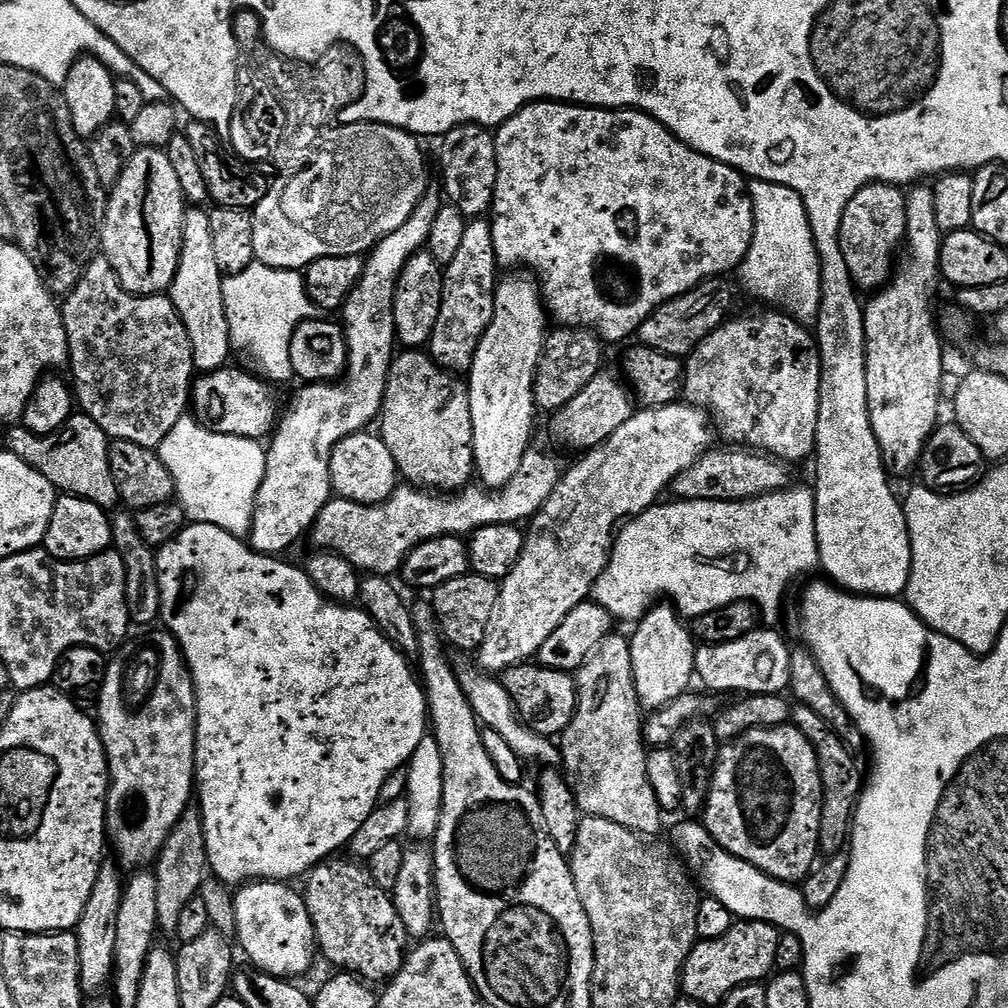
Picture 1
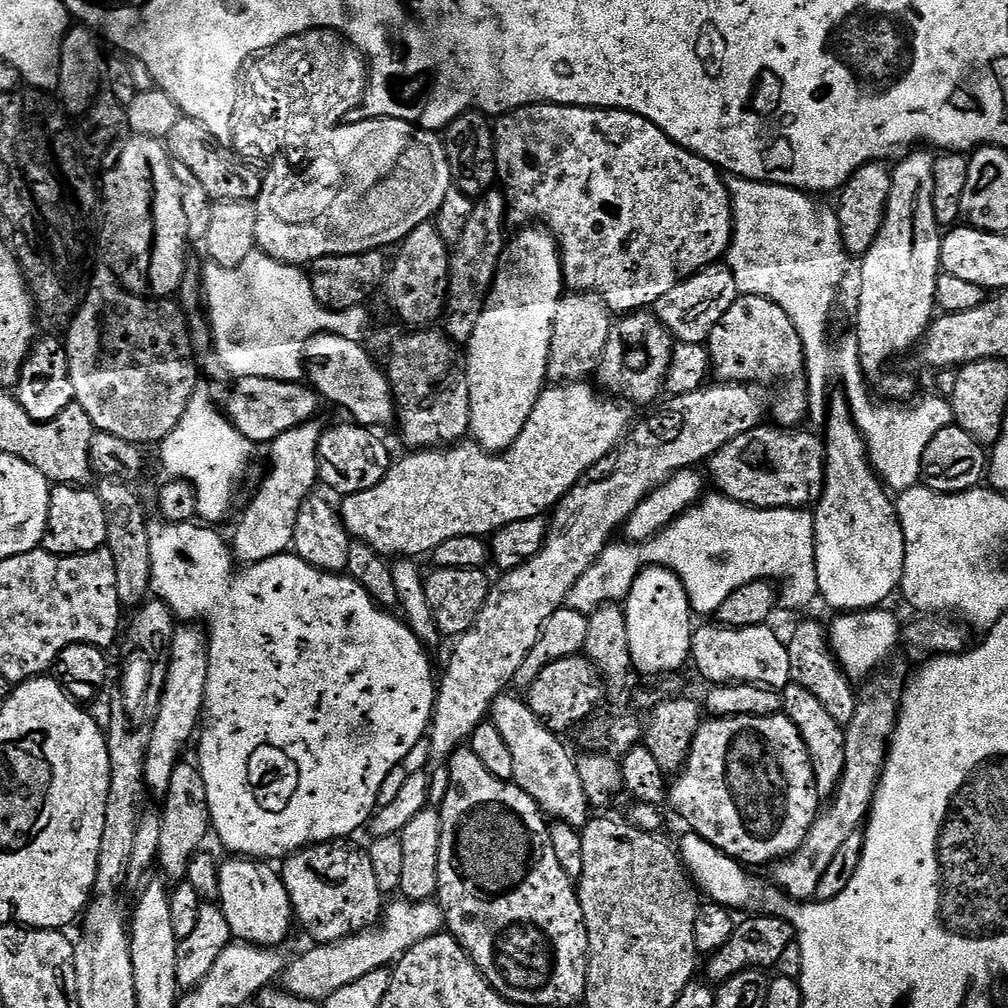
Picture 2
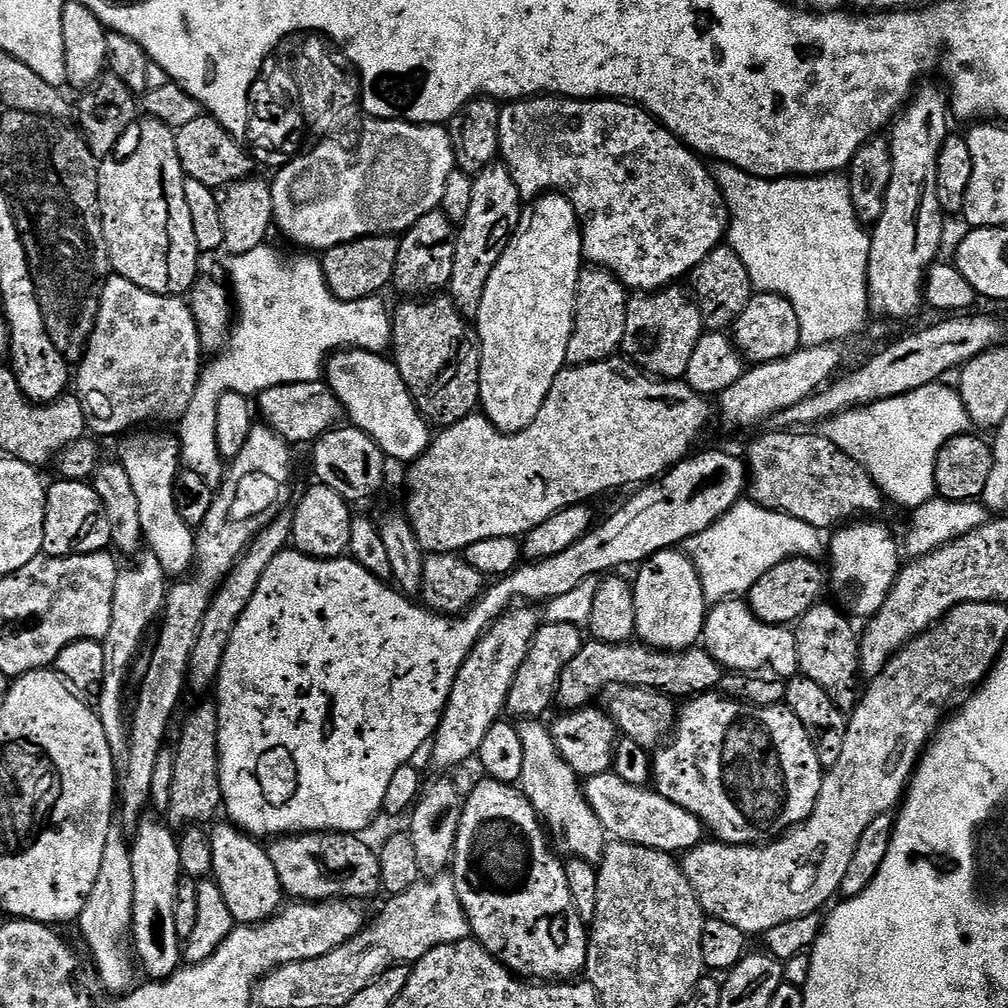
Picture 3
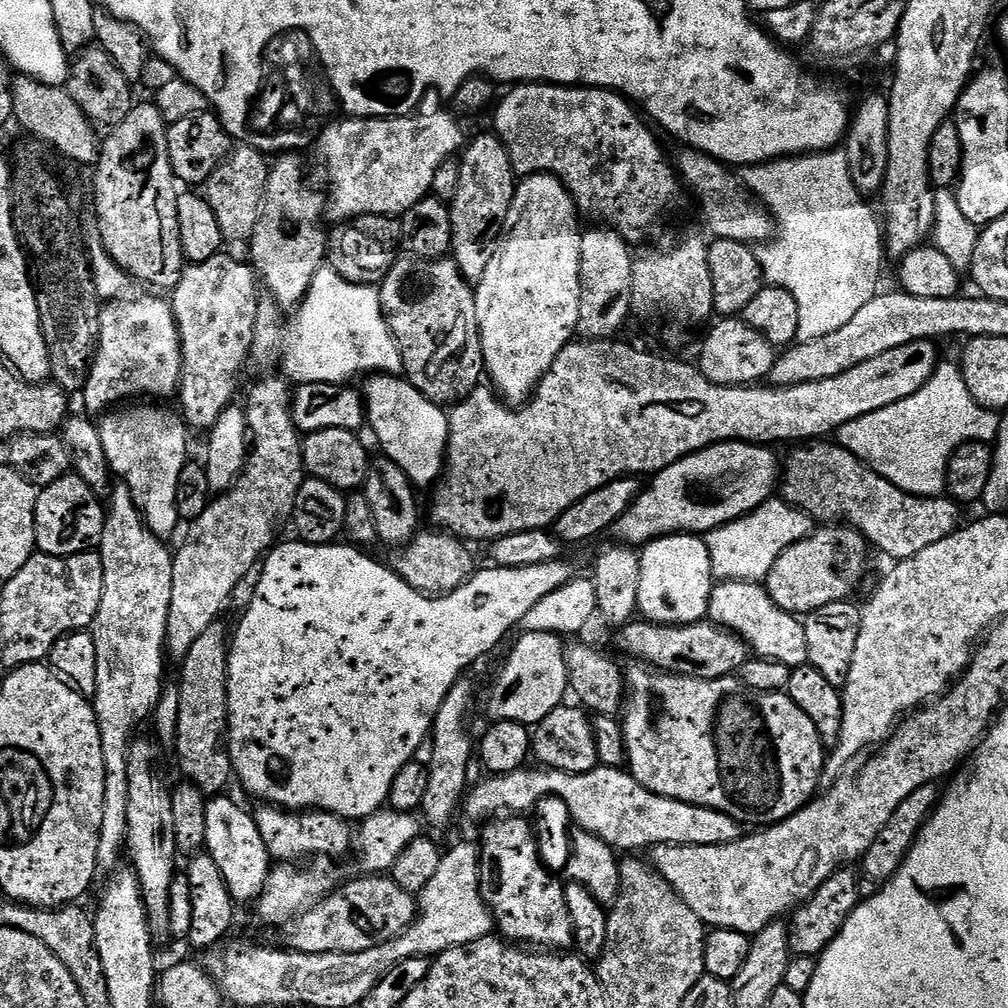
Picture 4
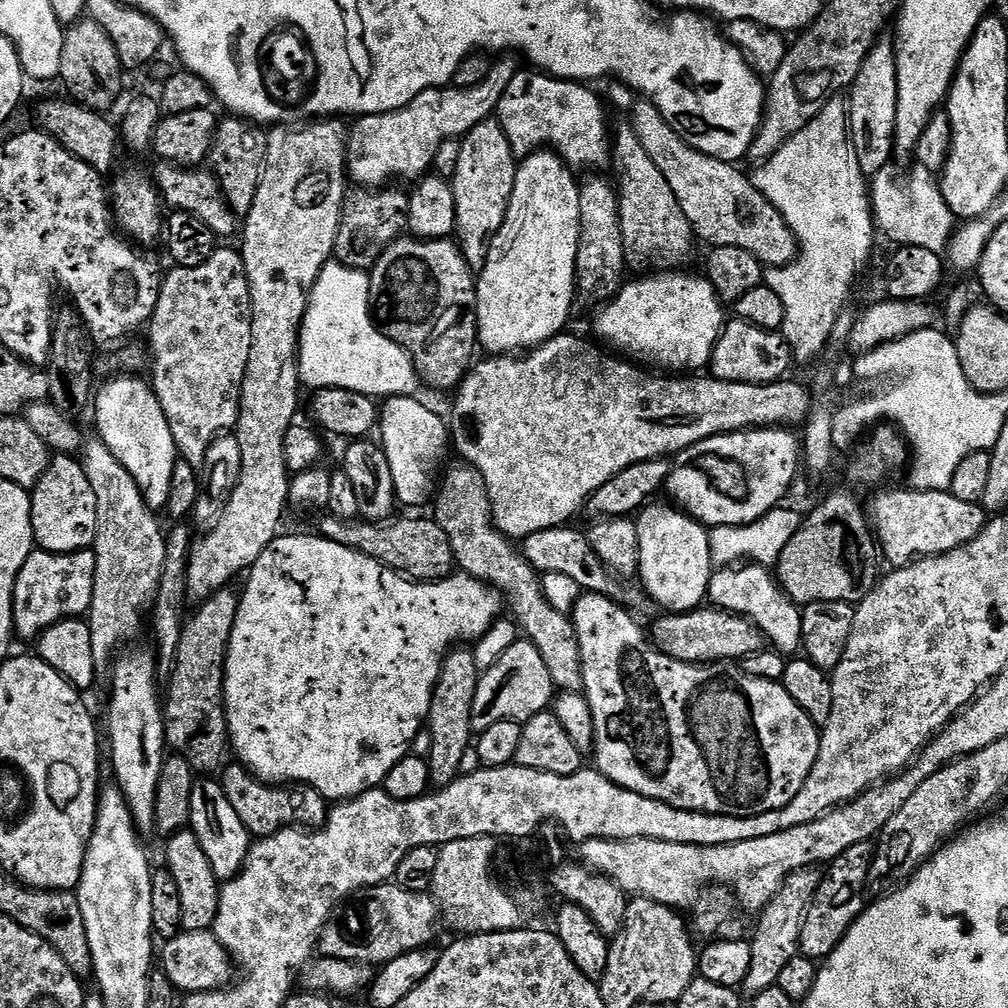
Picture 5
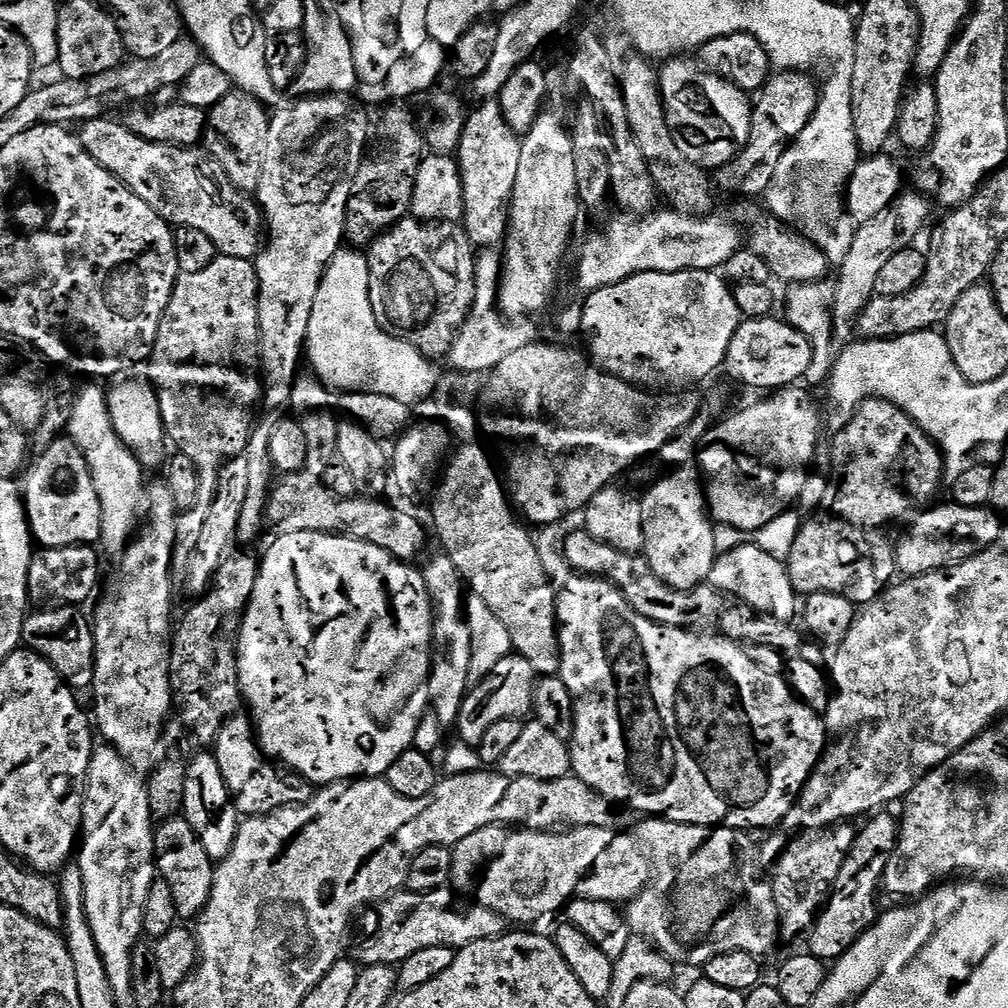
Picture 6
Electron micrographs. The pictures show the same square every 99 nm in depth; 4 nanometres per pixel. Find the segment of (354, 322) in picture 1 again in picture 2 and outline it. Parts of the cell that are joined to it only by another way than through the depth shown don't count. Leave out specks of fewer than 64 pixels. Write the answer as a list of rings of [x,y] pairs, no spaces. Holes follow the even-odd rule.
[[[309,422],[282,434],[270,445],[272,470],[252,505],[244,512],[236,528],[234,556],[245,565],[261,564],[275,556],[283,556],[293,547],[296,522],[320,480],[320,441],[322,428]]]

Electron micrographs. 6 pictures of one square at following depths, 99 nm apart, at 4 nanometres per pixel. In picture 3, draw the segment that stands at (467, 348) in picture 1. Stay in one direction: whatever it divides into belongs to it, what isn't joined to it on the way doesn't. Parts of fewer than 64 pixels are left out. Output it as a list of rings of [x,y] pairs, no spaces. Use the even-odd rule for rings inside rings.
[[[493,162],[476,175],[472,182],[470,210],[455,233],[456,253],[454,254],[454,274],[450,285],[450,299],[461,316],[475,317],[480,308],[486,282],[498,262],[498,258],[508,247],[512,231],[518,226],[522,211],[522,197],[514,178],[510,178],[503,163]]]

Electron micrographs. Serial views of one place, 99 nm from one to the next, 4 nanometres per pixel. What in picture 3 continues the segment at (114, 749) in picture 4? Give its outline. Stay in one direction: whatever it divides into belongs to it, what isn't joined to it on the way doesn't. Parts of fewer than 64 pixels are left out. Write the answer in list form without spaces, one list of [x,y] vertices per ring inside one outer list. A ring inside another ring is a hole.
[[[148,554],[137,568],[128,568],[119,573],[114,586],[114,602],[110,630],[103,638],[106,654],[106,670],[104,683],[98,689],[100,704],[98,715],[102,722],[102,730],[106,730],[106,738],[110,742],[113,756],[120,758],[127,753],[129,733],[126,731],[126,708],[124,712],[124,679],[128,676],[128,667],[136,660],[140,652],[140,643],[152,624],[152,619],[161,615],[166,603],[166,574],[156,557]],[[113,826],[110,830],[110,834],[106,838],[106,850],[102,853],[102,867],[98,870],[98,882],[94,882],[94,890],[90,890],[90,898],[86,898],[86,906],[82,910],[80,919],[78,921],[78,927],[80,932],[84,935],[84,944],[92,951],[92,956],[96,959],[96,972],[100,975],[100,984],[108,992],[116,992],[115,994],[124,994],[133,987],[134,981],[132,981],[132,964],[134,968],[134,960],[130,955],[130,929],[132,927],[132,907],[134,906],[134,866],[132,865],[132,850],[130,847],[129,837],[124,835],[123,827]]]

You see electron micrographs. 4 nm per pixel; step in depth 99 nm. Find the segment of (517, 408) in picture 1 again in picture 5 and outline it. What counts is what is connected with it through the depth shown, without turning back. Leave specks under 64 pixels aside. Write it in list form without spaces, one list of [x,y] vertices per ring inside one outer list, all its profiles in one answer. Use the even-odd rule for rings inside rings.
[[[541,150],[525,156],[519,161],[516,169],[516,181],[512,197],[506,210],[506,218],[502,226],[492,237],[490,247],[487,249],[488,261],[484,264],[484,269],[478,272],[476,282],[476,327],[478,329],[478,344],[481,349],[485,348],[488,354],[516,354],[521,350],[531,350],[539,348],[547,340],[552,340],[565,331],[568,319],[572,316],[572,299],[578,294],[576,259],[579,252],[579,192],[580,184],[574,177],[573,169],[565,164],[555,152],[551,150]]]

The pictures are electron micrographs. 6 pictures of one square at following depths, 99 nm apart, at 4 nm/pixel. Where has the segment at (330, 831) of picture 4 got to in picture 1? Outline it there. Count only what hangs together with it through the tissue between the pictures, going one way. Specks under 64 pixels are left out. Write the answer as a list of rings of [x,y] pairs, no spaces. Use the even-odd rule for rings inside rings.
[[[329,858],[316,865],[307,873],[308,889],[302,892],[316,927],[319,951],[323,959],[325,956],[330,963],[337,964],[337,969],[347,970],[368,982],[387,982],[404,966],[410,948],[408,931],[396,913],[391,895],[378,886],[371,871],[355,859],[340,859]]]

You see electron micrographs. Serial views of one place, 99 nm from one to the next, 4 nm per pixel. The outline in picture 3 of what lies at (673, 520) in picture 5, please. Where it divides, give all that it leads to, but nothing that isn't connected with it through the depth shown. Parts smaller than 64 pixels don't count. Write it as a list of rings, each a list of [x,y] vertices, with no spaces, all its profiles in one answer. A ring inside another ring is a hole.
[[[684,550],[656,552],[634,579],[635,635],[650,648],[691,648],[703,637],[706,601],[694,562]]]

